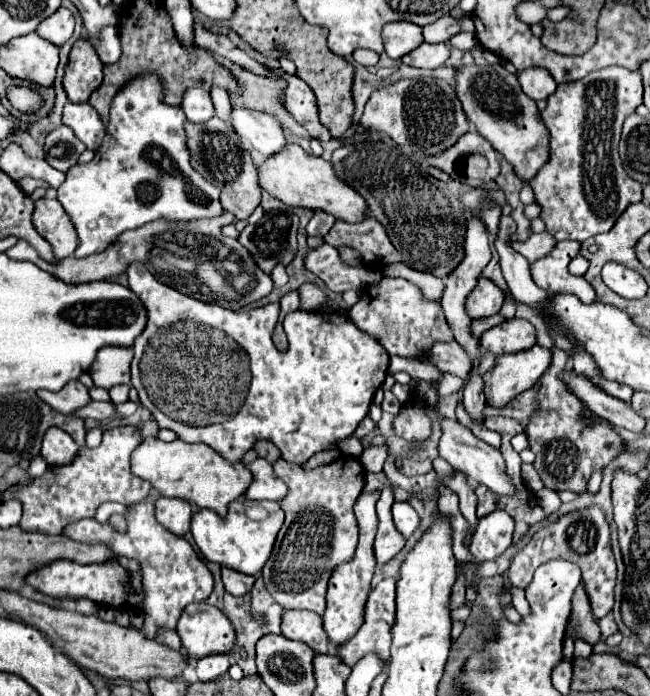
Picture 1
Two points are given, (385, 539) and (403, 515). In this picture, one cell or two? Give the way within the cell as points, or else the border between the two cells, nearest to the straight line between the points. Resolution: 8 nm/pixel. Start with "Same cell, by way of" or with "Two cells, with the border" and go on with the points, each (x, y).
Two cells, with the border (395, 501), (391, 507), (393, 521), (400, 534), (406, 539)

